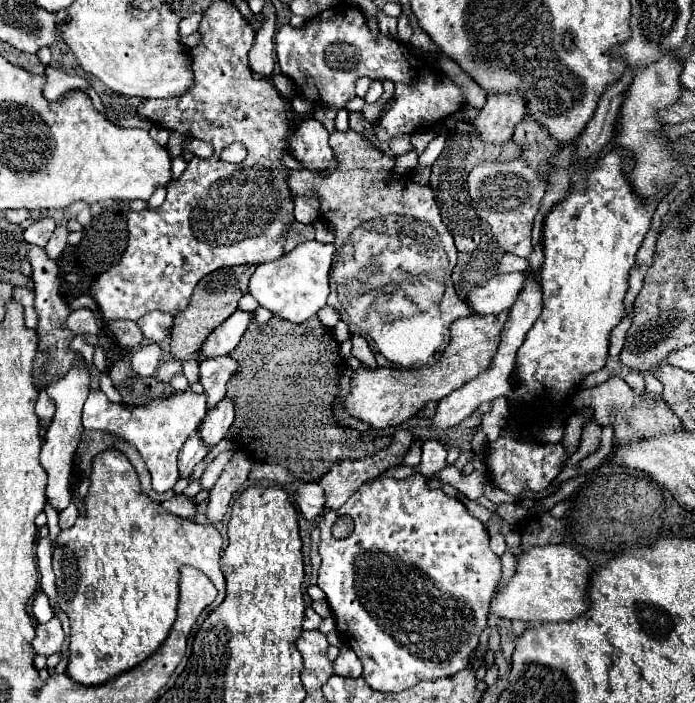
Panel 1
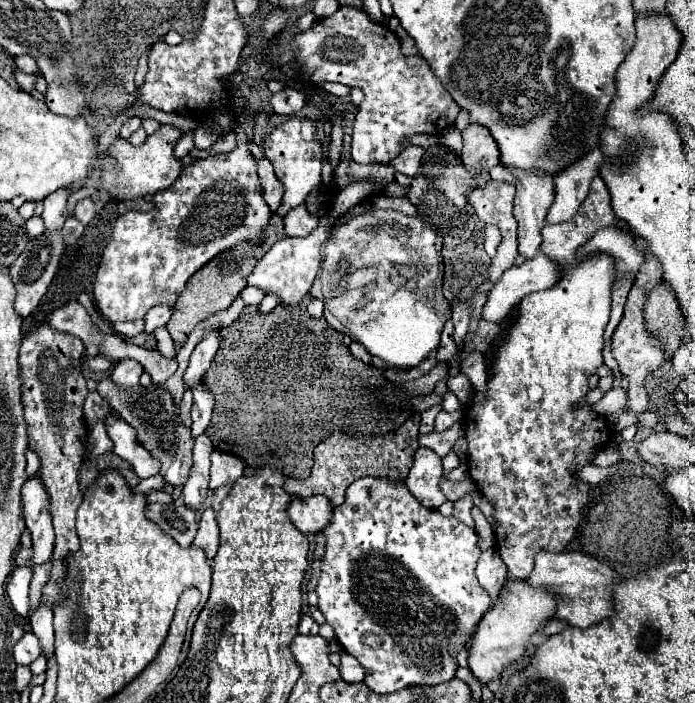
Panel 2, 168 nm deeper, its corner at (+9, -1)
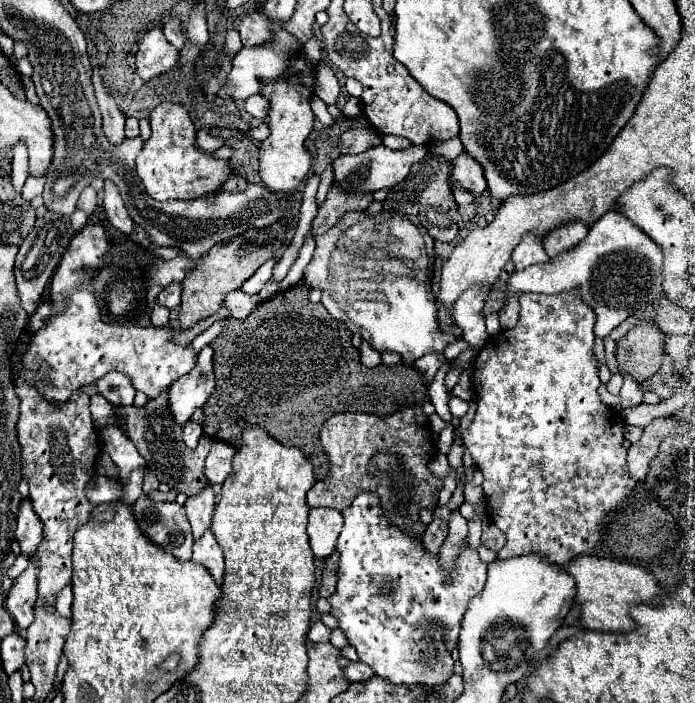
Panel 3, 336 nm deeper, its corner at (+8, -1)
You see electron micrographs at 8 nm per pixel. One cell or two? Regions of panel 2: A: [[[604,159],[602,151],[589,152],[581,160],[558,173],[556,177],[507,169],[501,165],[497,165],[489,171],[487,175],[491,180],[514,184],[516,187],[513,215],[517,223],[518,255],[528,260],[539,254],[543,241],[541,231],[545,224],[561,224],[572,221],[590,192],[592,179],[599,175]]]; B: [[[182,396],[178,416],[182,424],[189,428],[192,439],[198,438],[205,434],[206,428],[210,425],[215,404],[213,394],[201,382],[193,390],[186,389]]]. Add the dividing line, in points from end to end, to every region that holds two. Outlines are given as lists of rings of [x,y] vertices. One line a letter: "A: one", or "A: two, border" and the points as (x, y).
A: two, border (553, 177), (554, 197), (545, 216), (547, 223)
B: two, border (193, 390), (193, 402), (190, 413), (191, 424), (189, 428)

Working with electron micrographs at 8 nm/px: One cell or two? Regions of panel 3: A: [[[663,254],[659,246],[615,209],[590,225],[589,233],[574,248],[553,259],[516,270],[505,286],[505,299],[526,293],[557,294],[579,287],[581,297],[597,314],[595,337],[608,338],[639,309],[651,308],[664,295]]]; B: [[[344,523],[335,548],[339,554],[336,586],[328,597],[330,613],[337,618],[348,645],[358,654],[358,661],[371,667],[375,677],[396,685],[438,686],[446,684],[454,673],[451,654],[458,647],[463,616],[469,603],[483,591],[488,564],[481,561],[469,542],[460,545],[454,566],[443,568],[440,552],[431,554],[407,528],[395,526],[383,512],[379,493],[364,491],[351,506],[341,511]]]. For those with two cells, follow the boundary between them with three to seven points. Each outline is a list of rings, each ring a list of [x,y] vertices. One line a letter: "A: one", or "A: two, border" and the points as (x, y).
A: one
B: one

